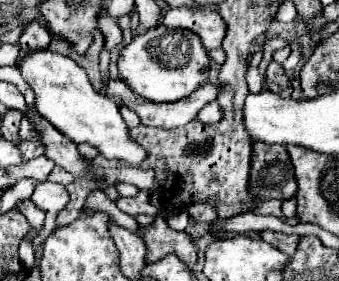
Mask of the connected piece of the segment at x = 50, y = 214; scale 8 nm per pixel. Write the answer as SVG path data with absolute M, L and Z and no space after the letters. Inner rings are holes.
M45 181L39 183L31 195L31 201L45 211L45 225L39 234L33 239L33 249L36 254L37 249L43 244L46 238L55 229L55 219L57 215L65 209L65 205L69 203L69 193L61 183L53 183L53 181Z

